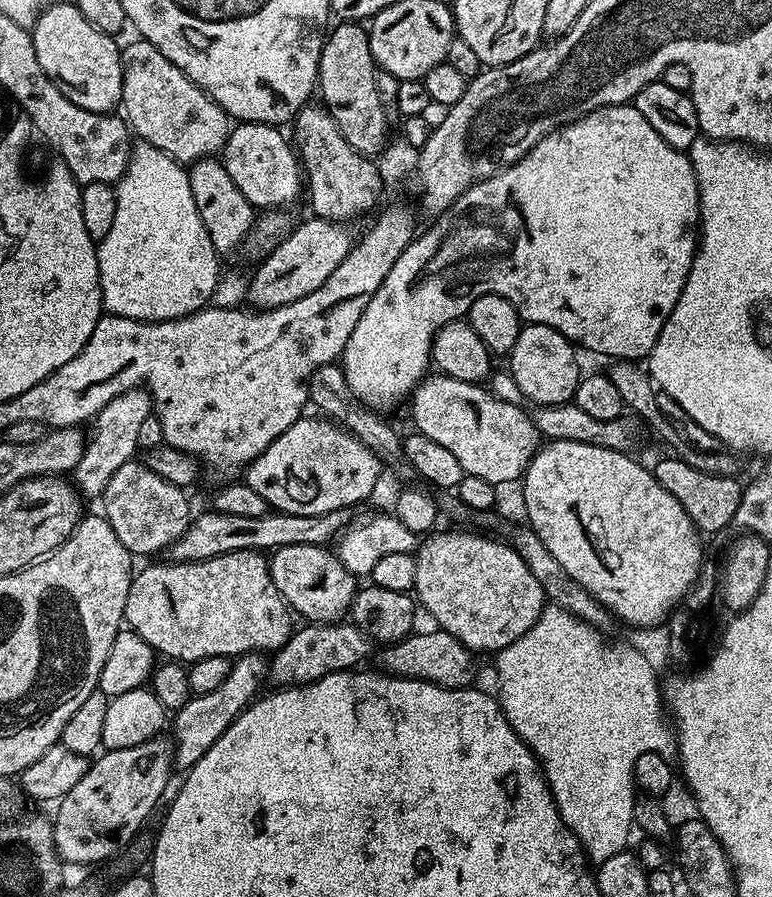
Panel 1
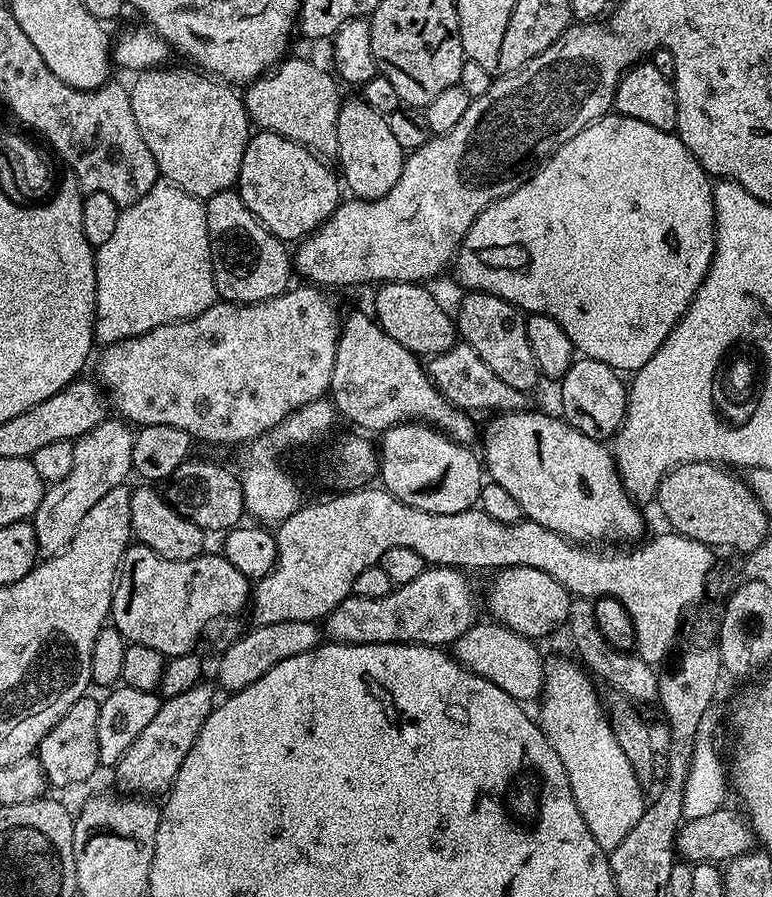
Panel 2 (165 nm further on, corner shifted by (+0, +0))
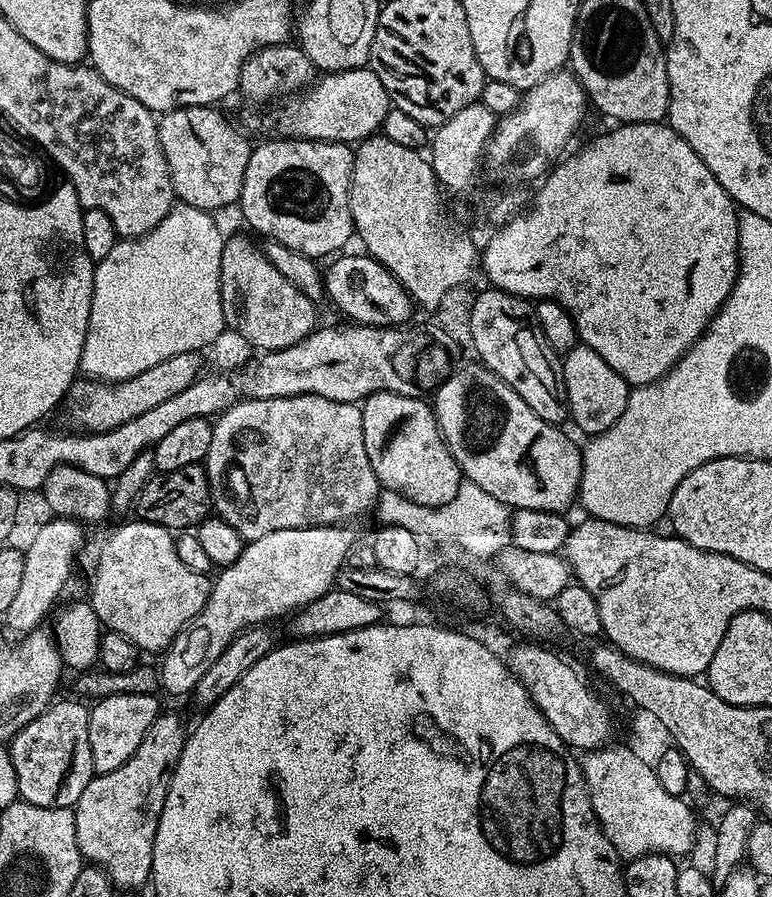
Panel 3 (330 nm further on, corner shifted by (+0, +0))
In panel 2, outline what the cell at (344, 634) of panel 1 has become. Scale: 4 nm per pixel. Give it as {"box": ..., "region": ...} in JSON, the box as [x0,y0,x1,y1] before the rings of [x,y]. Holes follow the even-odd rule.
{"box":[324,567,482,647],"region":[[[427,567],[412,582],[395,587],[391,594],[382,599],[346,596],[324,620],[325,635],[335,643],[342,644],[422,644],[432,647],[451,645],[458,637],[478,623],[482,604],[476,601],[476,588],[467,571],[457,567]]]}

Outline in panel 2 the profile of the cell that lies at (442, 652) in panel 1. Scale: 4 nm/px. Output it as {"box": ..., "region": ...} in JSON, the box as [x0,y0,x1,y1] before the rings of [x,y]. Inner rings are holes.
{"box":[450,622,545,702],"region":[[[478,622],[470,626],[461,637],[450,645],[451,655],[466,670],[478,674],[478,678],[486,678],[486,682],[494,682],[498,690],[506,690],[510,698],[521,702],[535,701],[544,690],[545,657],[535,648],[529,637],[510,630],[505,624],[495,622]]]}

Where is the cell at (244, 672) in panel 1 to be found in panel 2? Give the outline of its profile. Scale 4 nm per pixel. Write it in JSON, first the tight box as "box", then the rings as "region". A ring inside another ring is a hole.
{"box":[216,620,322,694],"region":[[[291,620],[266,623],[255,625],[253,629],[232,643],[218,662],[216,676],[219,684],[225,688],[225,693],[231,694],[250,686],[258,678],[262,678],[266,671],[272,670],[278,662],[316,647],[322,638],[319,627],[313,621]]]}

